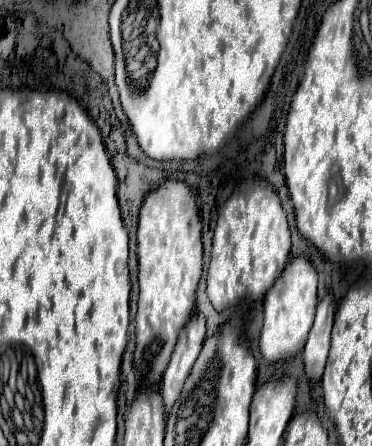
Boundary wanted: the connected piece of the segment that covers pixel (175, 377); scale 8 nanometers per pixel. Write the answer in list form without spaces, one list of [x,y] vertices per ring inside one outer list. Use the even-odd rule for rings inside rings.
[[[198,312],[184,326],[184,330],[178,338],[178,346],[174,348],[172,360],[164,372],[164,378],[162,378],[162,396],[164,396],[166,414],[170,414],[174,402],[178,400],[178,396],[182,392],[182,386],[184,386],[184,382],[202,350],[204,336],[206,336],[204,316]]]

